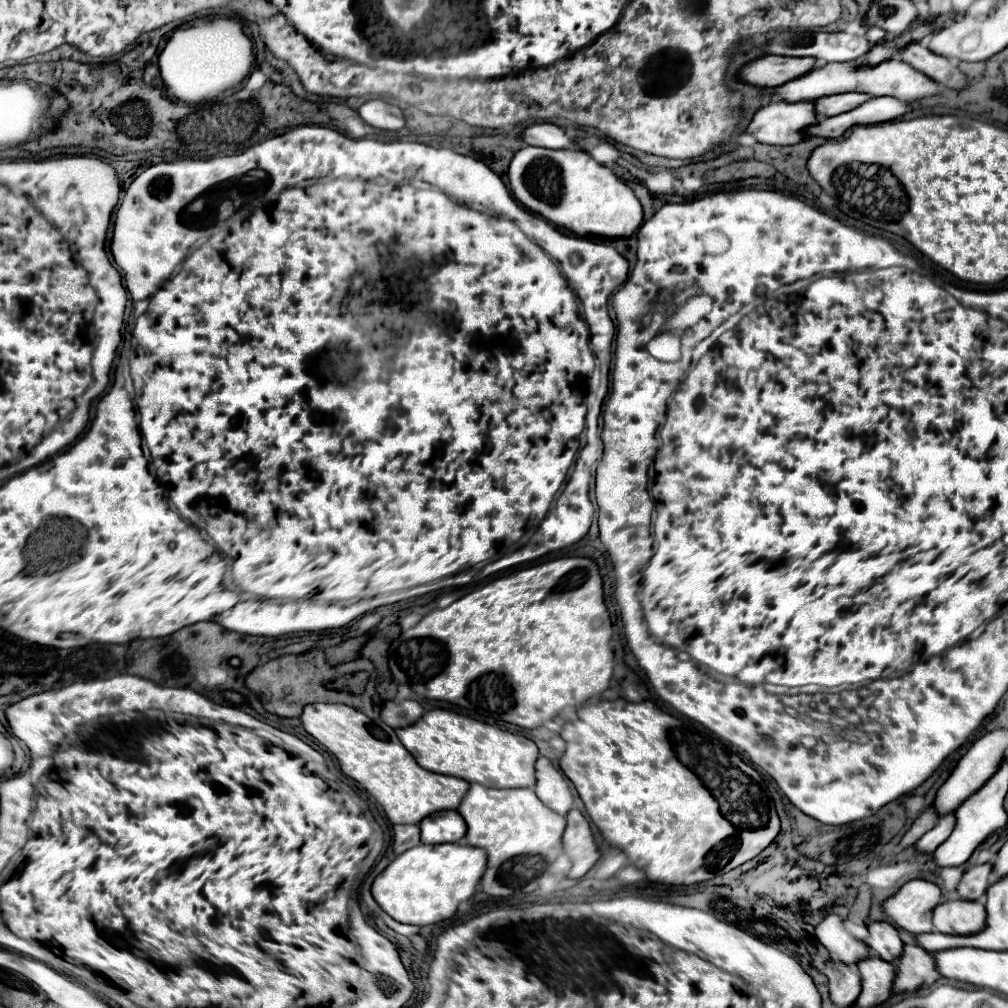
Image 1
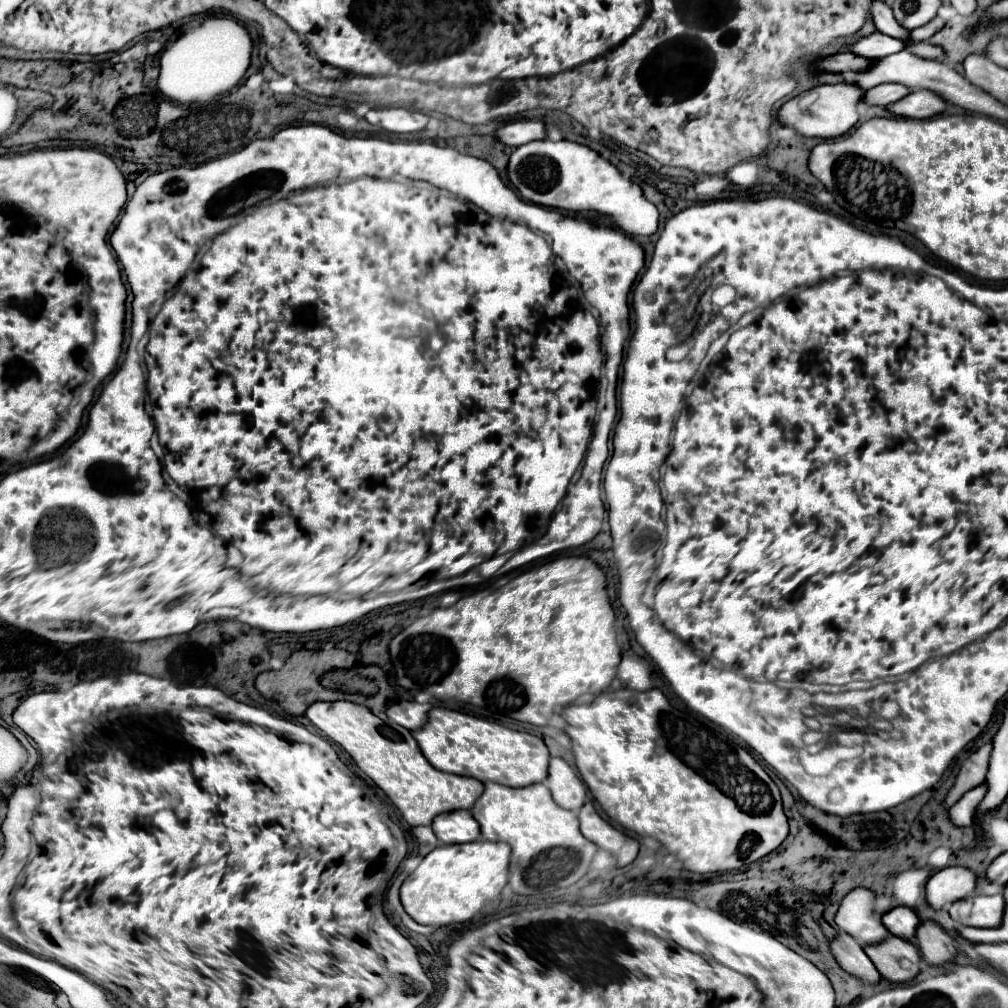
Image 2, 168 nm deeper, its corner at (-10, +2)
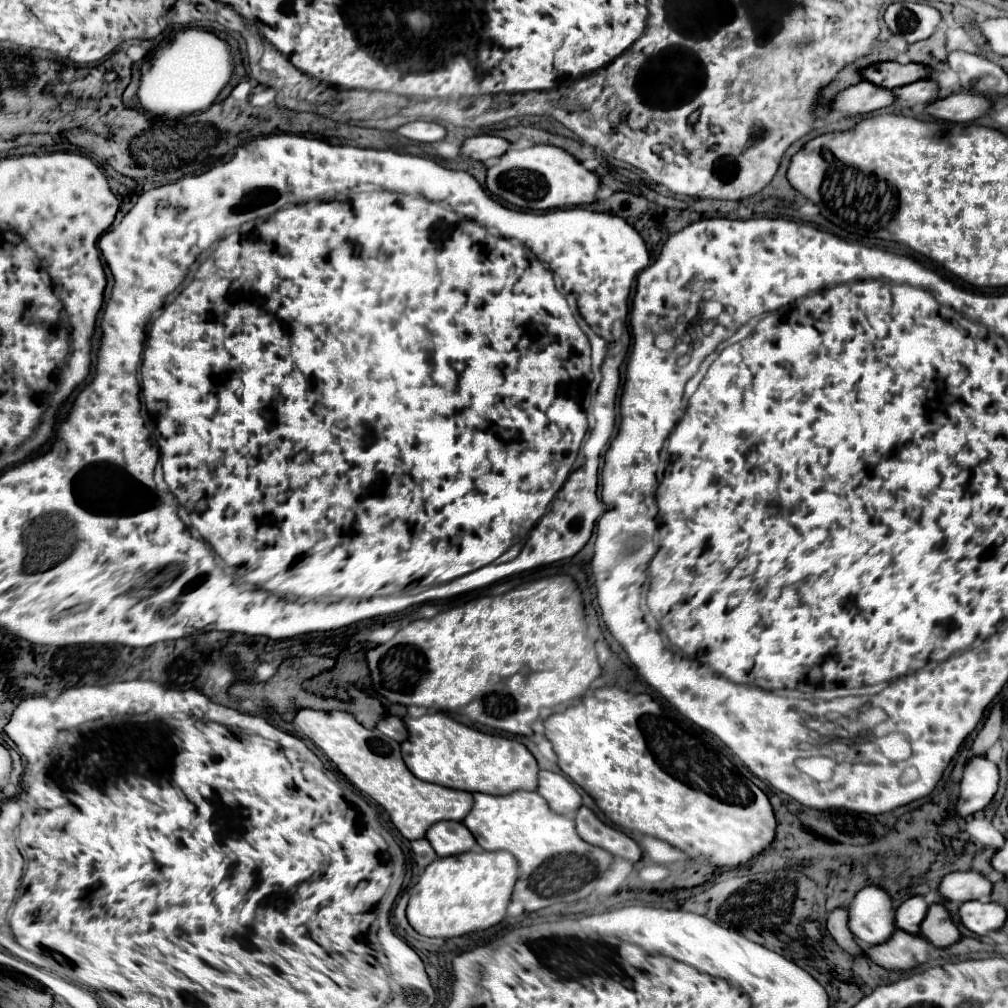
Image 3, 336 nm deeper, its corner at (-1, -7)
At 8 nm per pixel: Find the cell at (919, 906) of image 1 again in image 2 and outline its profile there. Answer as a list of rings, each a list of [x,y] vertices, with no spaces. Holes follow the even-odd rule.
[[[950,866],[938,870],[926,886],[926,900],[934,910],[950,908],[956,900],[976,894],[976,874],[970,868]]]

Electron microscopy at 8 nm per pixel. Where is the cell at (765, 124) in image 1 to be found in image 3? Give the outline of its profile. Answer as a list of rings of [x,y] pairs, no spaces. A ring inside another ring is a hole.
[[[861,81],[837,93],[831,103],[831,111],[839,111],[847,117],[853,117],[853,115],[865,115],[877,111],[881,107],[891,105],[893,101],[895,101],[893,91],[881,89],[869,81]]]

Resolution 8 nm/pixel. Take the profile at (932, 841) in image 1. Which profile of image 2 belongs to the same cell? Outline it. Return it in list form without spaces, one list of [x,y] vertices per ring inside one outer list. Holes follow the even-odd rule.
[[[982,782],[980,786],[972,788],[970,792],[966,792],[952,808],[950,808],[950,818],[956,826],[970,826],[974,822],[974,814],[978,804],[982,802],[984,794],[986,794],[986,782]]]

